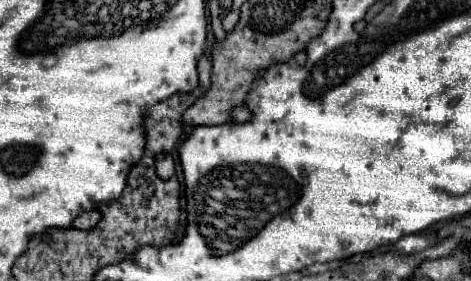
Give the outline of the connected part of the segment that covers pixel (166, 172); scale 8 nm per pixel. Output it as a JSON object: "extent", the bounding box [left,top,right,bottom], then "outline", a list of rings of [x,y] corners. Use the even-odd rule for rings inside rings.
{"extent":[154,154,174,178],"outline":[[[156,154],[154,158],[154,166],[156,166],[156,174],[160,178],[172,178],[174,176],[174,160],[170,154]]]}

